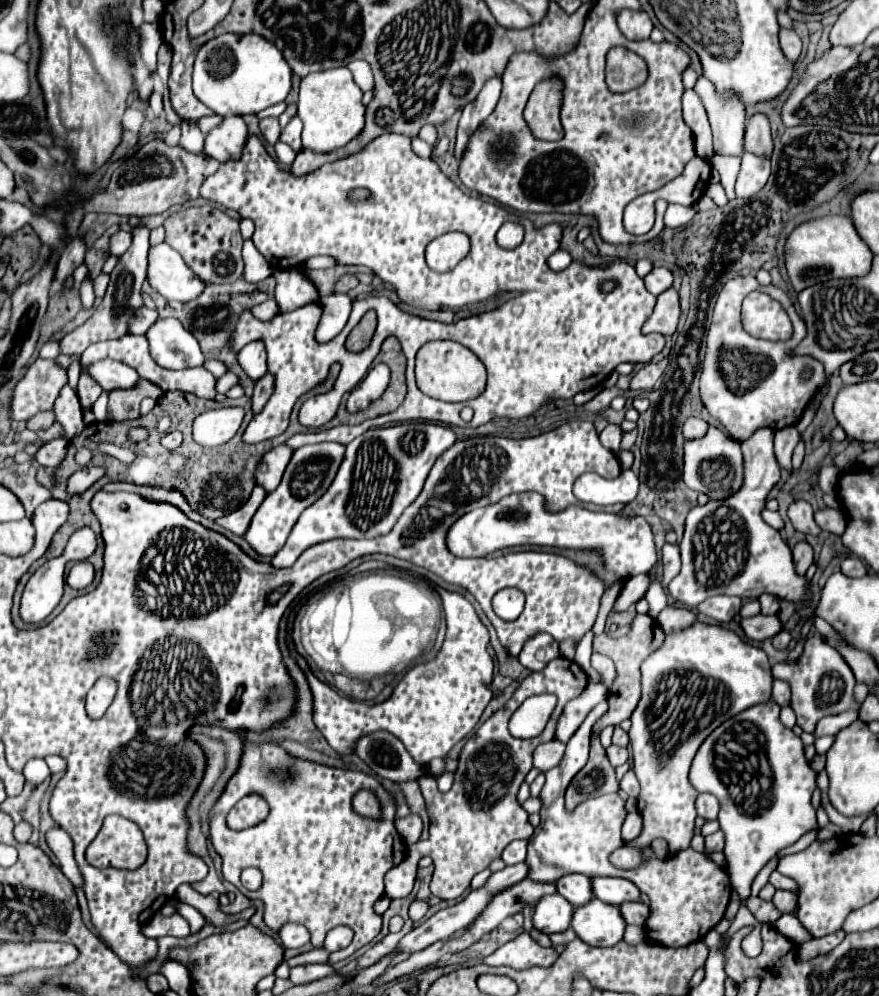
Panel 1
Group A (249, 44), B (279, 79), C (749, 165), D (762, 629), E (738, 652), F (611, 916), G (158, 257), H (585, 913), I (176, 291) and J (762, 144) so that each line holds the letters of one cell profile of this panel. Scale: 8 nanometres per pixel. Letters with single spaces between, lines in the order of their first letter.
A B
C
D
E
F H
G I
J

